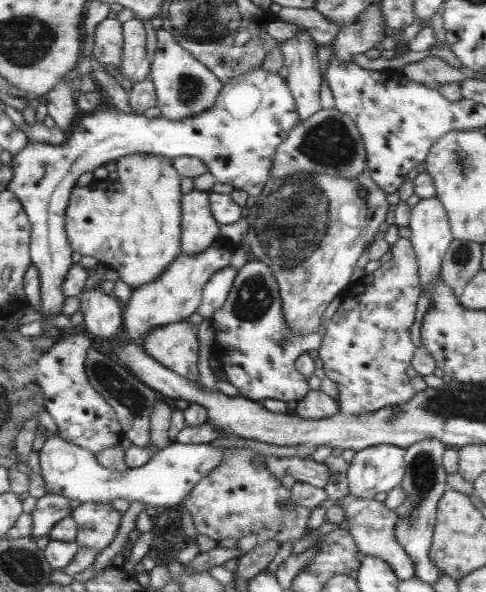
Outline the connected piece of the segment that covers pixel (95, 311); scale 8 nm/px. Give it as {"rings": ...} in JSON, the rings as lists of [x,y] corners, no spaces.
{"rings":[[[94,285],[80,297],[80,311],[85,316],[85,327],[92,337],[111,341],[125,329],[122,305],[114,294],[106,294],[101,285]]]}

